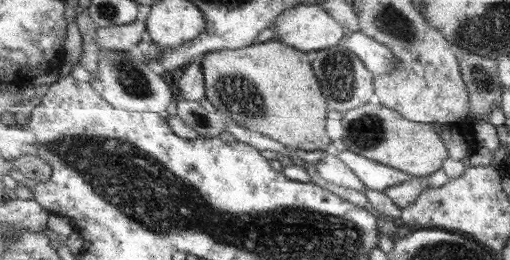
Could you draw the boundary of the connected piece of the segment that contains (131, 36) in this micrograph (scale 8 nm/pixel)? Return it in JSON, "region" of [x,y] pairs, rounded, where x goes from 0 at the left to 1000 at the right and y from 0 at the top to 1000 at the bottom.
{"region":[[[267,77],[247,96],[198,104],[186,138],[198,188],[255,200],[263,173],[275,173],[296,135],[288,115],[288,88]]]}

